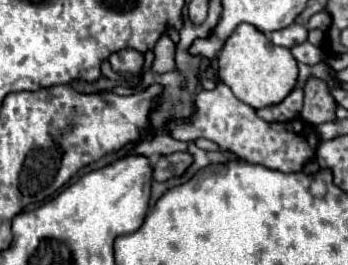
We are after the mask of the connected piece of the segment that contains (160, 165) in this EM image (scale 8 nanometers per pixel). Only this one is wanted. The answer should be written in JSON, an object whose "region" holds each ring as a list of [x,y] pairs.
{"region":[[[174,152],[168,156],[160,156],[154,164],[154,178],[158,182],[166,182],[174,176],[182,176],[192,164],[192,154],[188,152]]]}

